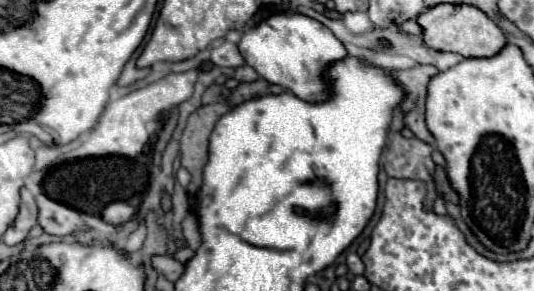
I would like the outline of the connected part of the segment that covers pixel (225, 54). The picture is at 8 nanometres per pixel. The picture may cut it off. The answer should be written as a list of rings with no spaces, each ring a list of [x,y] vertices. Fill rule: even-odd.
[[[223,42],[217,48],[211,50],[211,62],[217,66],[229,66],[229,68],[237,68],[237,66],[245,66],[243,56],[239,54],[237,44],[233,42]]]

